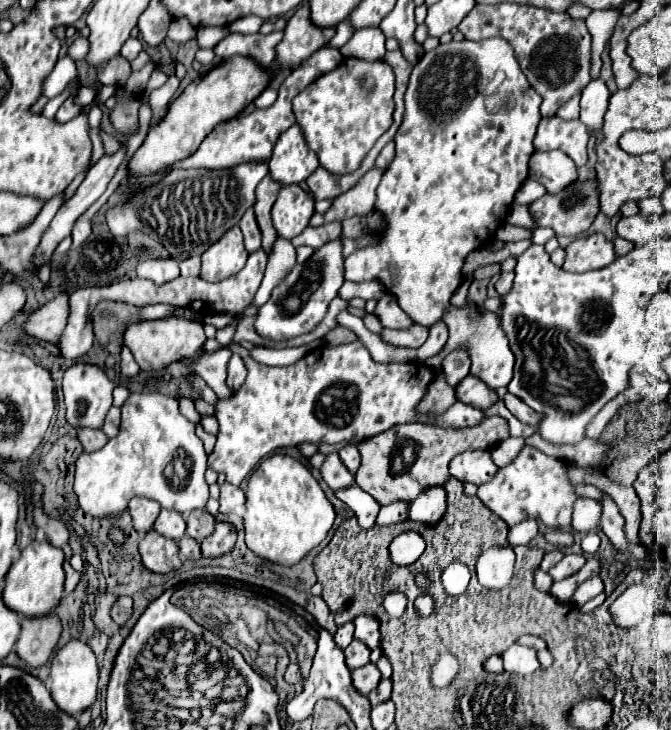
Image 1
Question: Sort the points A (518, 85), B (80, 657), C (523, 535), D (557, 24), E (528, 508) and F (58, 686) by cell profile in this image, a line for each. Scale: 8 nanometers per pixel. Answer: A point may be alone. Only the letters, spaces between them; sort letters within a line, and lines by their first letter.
A
B F
C
D
E

